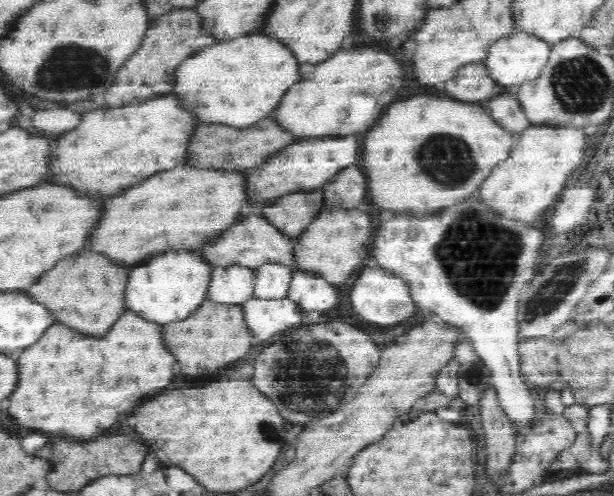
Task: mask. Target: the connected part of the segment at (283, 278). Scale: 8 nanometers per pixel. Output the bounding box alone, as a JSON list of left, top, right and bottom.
[252,262,294,299]

